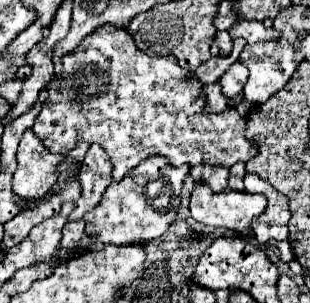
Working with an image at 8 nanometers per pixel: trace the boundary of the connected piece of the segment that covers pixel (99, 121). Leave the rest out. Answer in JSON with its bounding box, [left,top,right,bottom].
[34,26,258,180]

